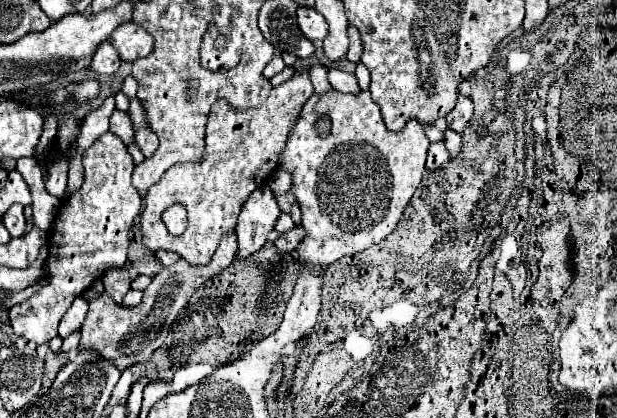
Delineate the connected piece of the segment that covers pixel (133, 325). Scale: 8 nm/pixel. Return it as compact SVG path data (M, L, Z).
M235 231L231 235L223 235L219 249L215 251L213 259L205 267L189 265L187 261L177 261L175 265L163 267L151 281L151 285L143 291L143 301L137 307L121 307L115 305L113 299L103 291L97 299L89 301L89 313L81 327L81 345L79 349L93 349L111 363L115 363L121 371L139 363L151 359L155 345L157 349L167 341L171 325L179 319L181 311L187 307L191 295L209 279L219 275L223 269L227 269L235 257L237 257L237 241Z

